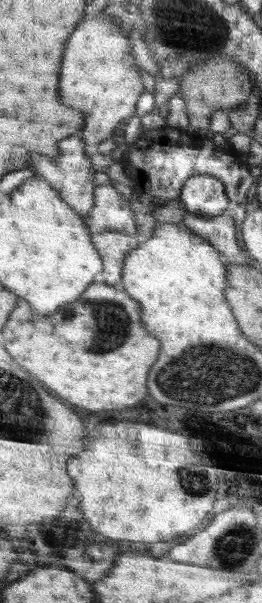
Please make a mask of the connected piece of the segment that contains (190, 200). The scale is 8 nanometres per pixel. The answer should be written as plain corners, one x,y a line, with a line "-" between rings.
206,174
189,178
181,190
180,199
187,212
198,217
219,216
228,206
224,183

